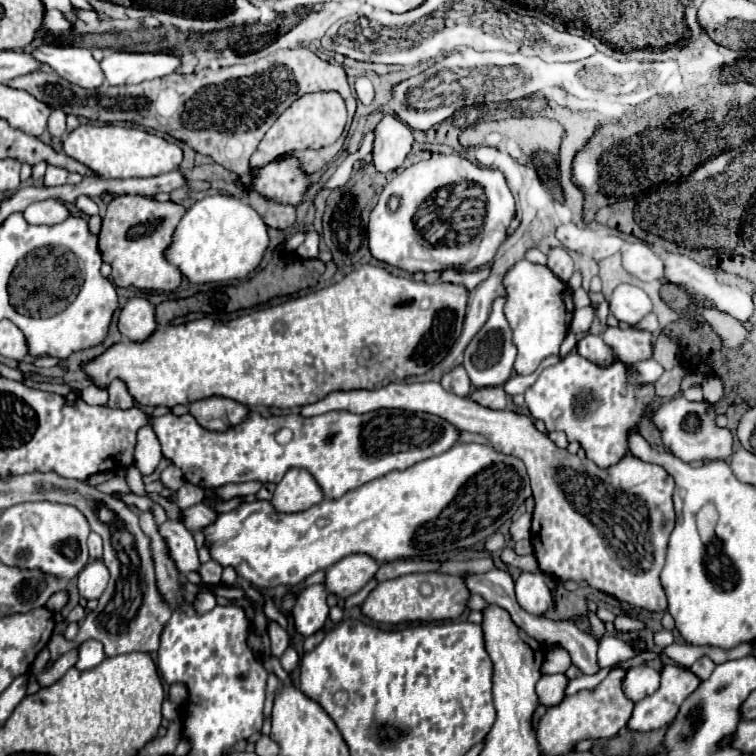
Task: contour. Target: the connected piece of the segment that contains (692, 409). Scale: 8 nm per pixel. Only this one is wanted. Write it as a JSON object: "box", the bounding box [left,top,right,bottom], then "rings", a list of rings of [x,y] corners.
{"box":[651,395,733,463],"rings":[[[677,395],[669,401],[663,401],[657,407],[657,413],[651,415],[653,423],[661,429],[663,443],[671,449],[675,457],[685,463],[691,461],[713,461],[713,459],[729,459],[733,437],[727,427],[717,425],[715,405],[703,401],[687,401],[683,395]]]}

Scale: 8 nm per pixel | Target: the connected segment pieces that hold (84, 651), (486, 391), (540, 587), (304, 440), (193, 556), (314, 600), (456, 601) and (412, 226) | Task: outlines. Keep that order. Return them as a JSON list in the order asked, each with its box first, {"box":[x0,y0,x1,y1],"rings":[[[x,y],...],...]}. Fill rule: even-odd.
[{"box":[75,639,105,671],"rings":[[[89,639],[81,645],[77,645],[77,663],[75,663],[75,669],[83,671],[83,669],[91,669],[95,665],[99,665],[103,659],[105,659],[105,653],[103,653],[103,643],[97,641],[97,639]]]},{"box":[471,387,507,409],"rings":[[[501,387],[477,389],[471,395],[471,399],[477,401],[479,405],[483,405],[483,407],[489,407],[489,409],[507,409],[507,395]]]},{"box":[515,571,551,615],"rings":[[[521,571],[515,581],[515,593],[519,605],[533,615],[543,615],[551,605],[551,589],[545,583],[545,575],[541,571],[529,573]]]},{"box":[153,411,461,499],"rings":[[[251,411],[249,417],[239,423],[237,427],[231,427],[227,431],[209,431],[203,429],[189,413],[187,415],[173,415],[167,413],[163,417],[157,417],[153,421],[155,433],[161,441],[163,455],[183,471],[185,481],[199,485],[201,489],[221,489],[227,483],[245,483],[245,481],[263,481],[263,483],[279,483],[283,475],[293,467],[307,469],[315,481],[321,485],[327,499],[339,499],[341,495],[381,477],[391,471],[403,471],[413,467],[413,463],[419,463],[423,459],[429,459],[433,455],[441,455],[449,451],[461,437],[461,431],[453,427],[449,421],[429,415],[429,413],[417,413],[417,411],[371,411],[365,415],[355,415],[351,411],[331,411],[317,417],[301,417],[297,413],[289,415],[277,415],[277,417],[261,417],[257,411]],[[281,427],[289,427],[293,431],[293,439],[287,445],[279,445],[275,441],[275,433]]]},{"box":[159,521,201,573],"rings":[[[165,521],[159,527],[159,533],[165,537],[169,551],[171,551],[171,557],[173,557],[173,561],[181,573],[199,571],[201,561],[199,561],[195,537],[183,523]]]},{"box":[293,585,329,637],"rings":[[[321,585],[305,587],[293,605],[293,625],[295,631],[303,637],[317,633],[325,621],[329,619],[329,605],[327,605],[327,591]]]},{"box":[361,573,471,623],"rings":[[[411,573],[401,575],[397,579],[389,579],[377,585],[375,591],[369,593],[369,597],[363,601],[361,611],[369,619],[377,623],[405,623],[405,621],[451,621],[459,619],[467,611],[467,601],[471,597],[471,591],[465,587],[463,575],[449,575],[449,573]],[[421,583],[429,583],[433,587],[431,595],[421,593]]]},{"box":[367,153,515,273],"rings":[[[433,153],[431,159],[407,167],[387,183],[371,211],[367,227],[369,249],[375,259],[409,273],[429,273],[443,269],[473,271],[487,265],[497,253],[499,245],[505,241],[511,213],[515,217],[515,203],[501,171],[477,167],[459,155]]]}]

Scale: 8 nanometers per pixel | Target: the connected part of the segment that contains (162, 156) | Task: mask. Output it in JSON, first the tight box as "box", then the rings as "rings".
{"box":[63,123,183,179],"rings":[[[83,123],[75,131],[67,133],[63,151],[99,173],[105,179],[129,179],[129,177],[153,177],[169,173],[179,167],[183,153],[181,149],[161,135],[143,131],[139,127],[121,125],[89,125]]]}

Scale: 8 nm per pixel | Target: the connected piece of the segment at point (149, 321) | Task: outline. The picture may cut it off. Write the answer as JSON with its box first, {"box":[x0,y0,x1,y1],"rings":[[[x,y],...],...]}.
{"box":[117,297,157,343],"rings":[[[139,297],[129,299],[127,305],[121,309],[117,327],[123,339],[143,343],[157,329],[153,303],[149,303],[147,299],[139,299]]]}

